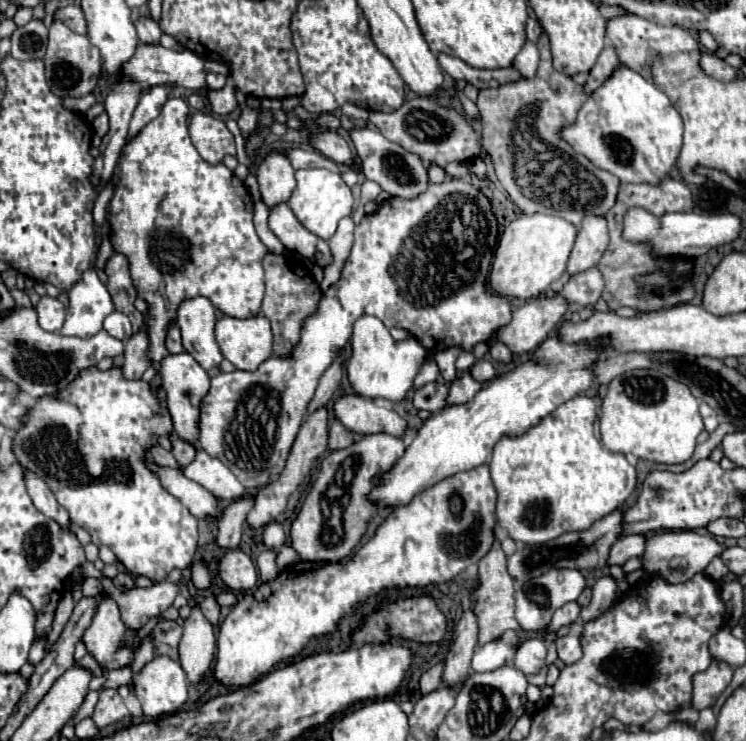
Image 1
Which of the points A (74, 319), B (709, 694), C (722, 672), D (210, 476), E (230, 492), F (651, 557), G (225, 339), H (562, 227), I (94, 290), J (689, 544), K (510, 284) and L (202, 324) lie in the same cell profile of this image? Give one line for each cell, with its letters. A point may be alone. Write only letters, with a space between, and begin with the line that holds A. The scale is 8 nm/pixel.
A I
B C
D E
F J
G
H K
L

